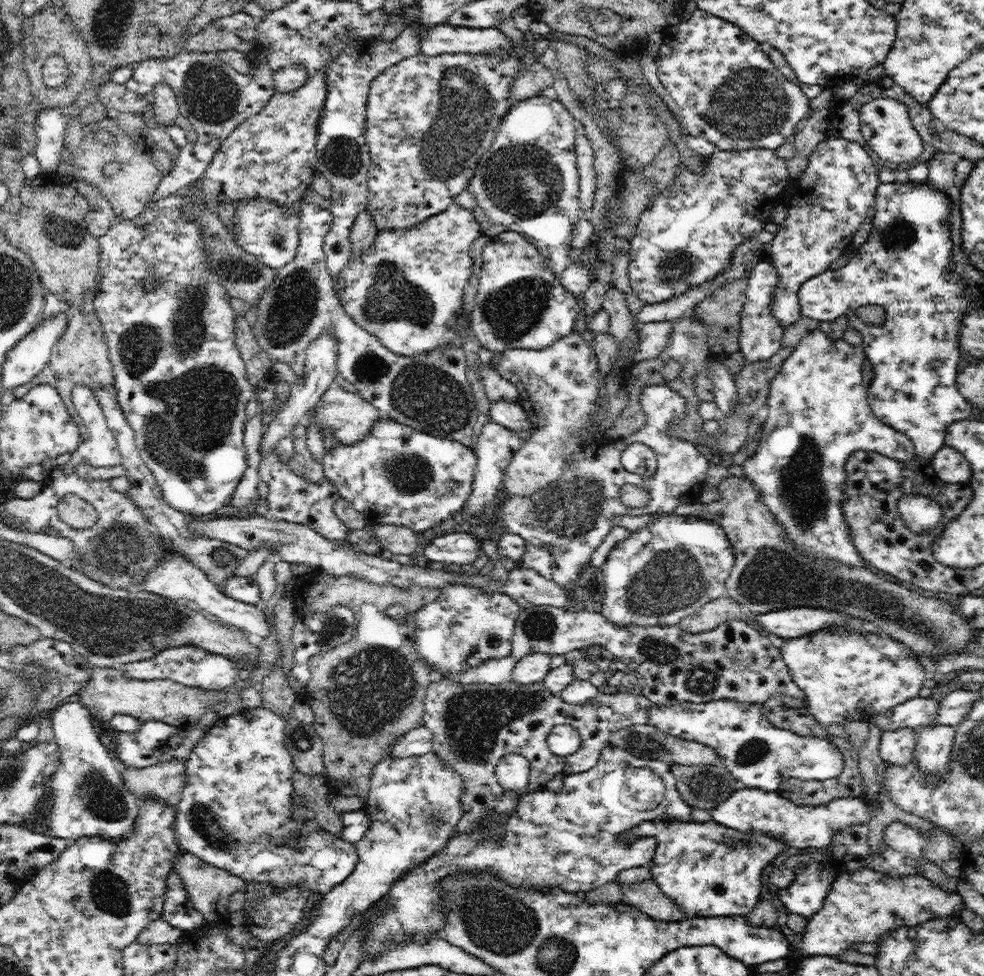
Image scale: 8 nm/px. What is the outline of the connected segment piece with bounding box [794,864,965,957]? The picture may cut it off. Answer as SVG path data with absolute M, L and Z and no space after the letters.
M864 864L858 872L838 874L824 899L824 906L808 919L801 934L801 943L794 950L806 957L836 957L854 943L874 943L899 926L918 926L930 918L944 919L964 908L960 893L944 890L920 873L914 876L888 876Z

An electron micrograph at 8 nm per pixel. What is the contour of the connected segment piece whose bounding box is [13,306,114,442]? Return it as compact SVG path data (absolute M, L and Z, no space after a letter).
M70 306L65 314L68 326L66 326L64 334L60 336L58 344L52 347L52 354L47 366L30 382L15 388L13 394L16 399L20 399L36 385L49 384L53 386L65 402L67 411L79 429L81 441L84 442L84 440L88 440L88 429L75 409L71 397L72 391L76 385L88 386L92 390L105 386L114 387L114 369L112 369L112 362L108 357L106 336L98 317L96 317L96 310L93 310L92 313L84 313L83 306Z

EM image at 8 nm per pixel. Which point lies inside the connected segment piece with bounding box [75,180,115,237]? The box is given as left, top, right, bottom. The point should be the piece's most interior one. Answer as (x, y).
(100, 217)

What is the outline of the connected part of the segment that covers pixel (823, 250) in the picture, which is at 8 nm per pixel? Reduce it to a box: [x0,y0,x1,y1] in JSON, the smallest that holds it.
[770,134,880,327]

